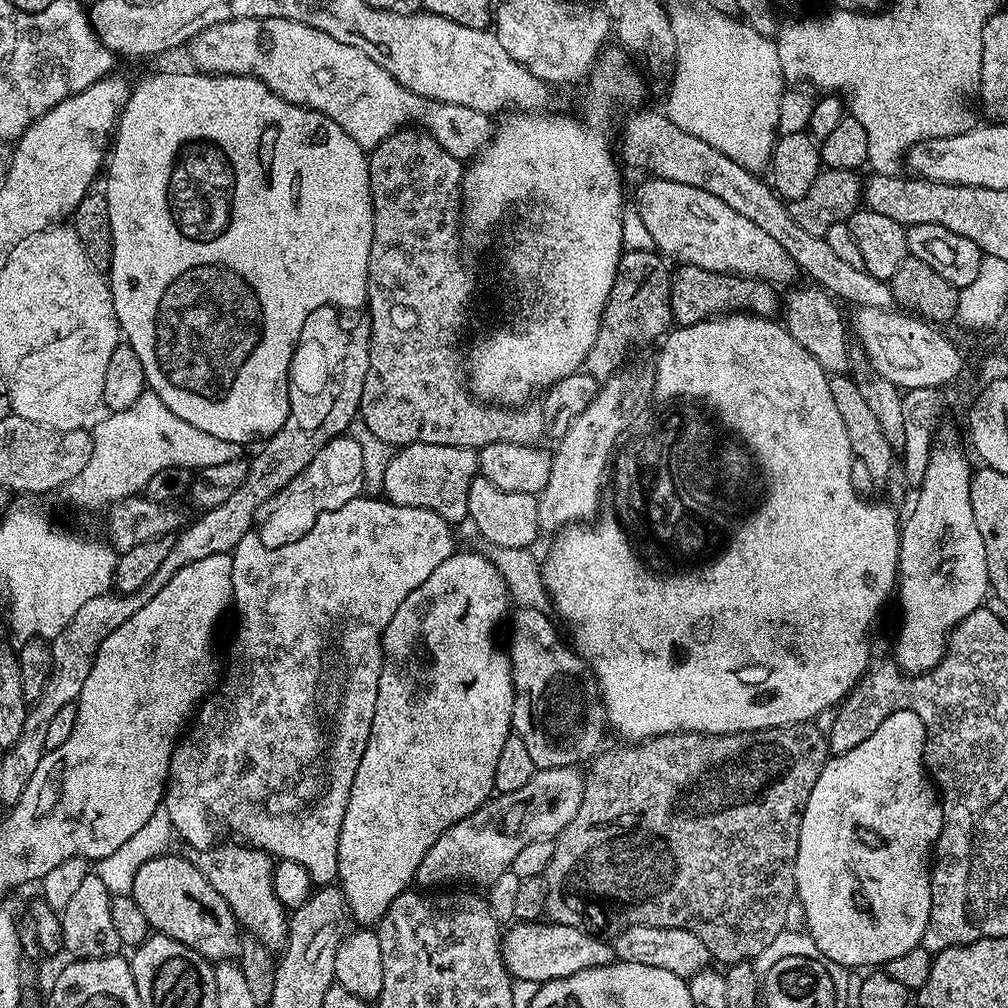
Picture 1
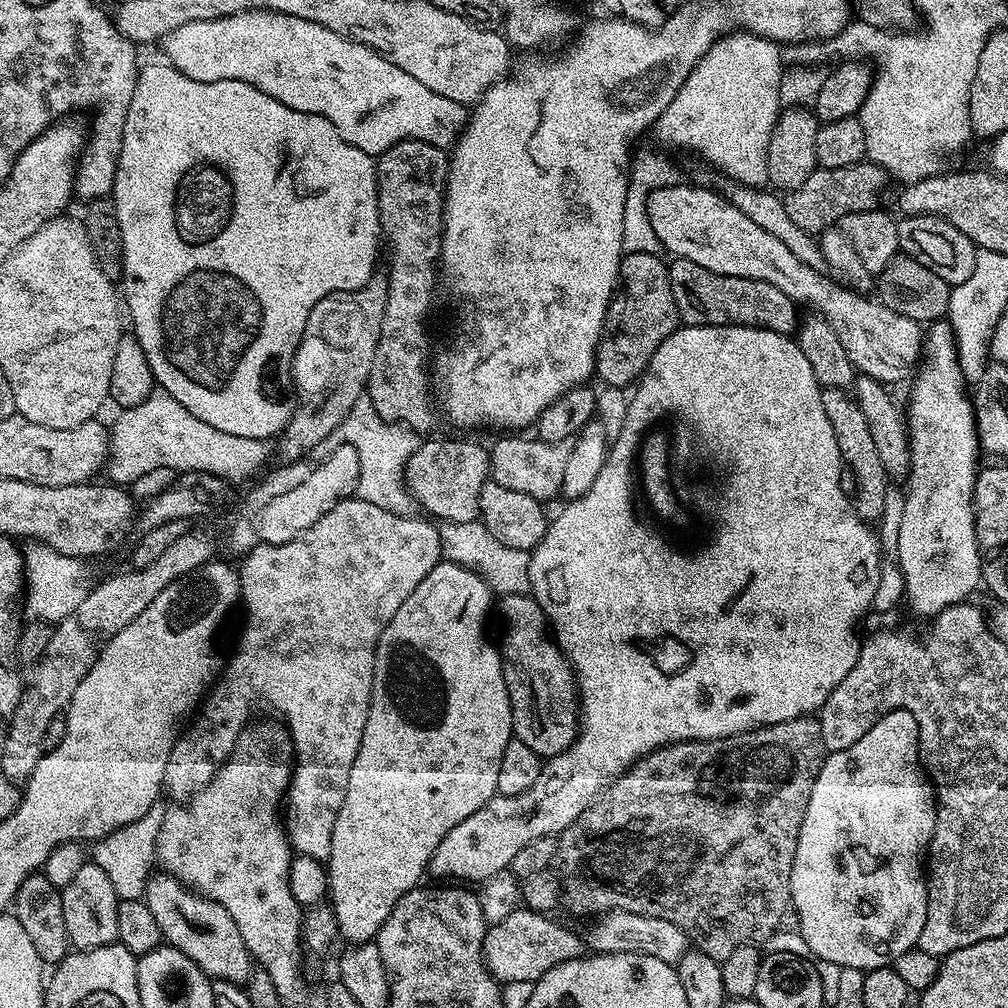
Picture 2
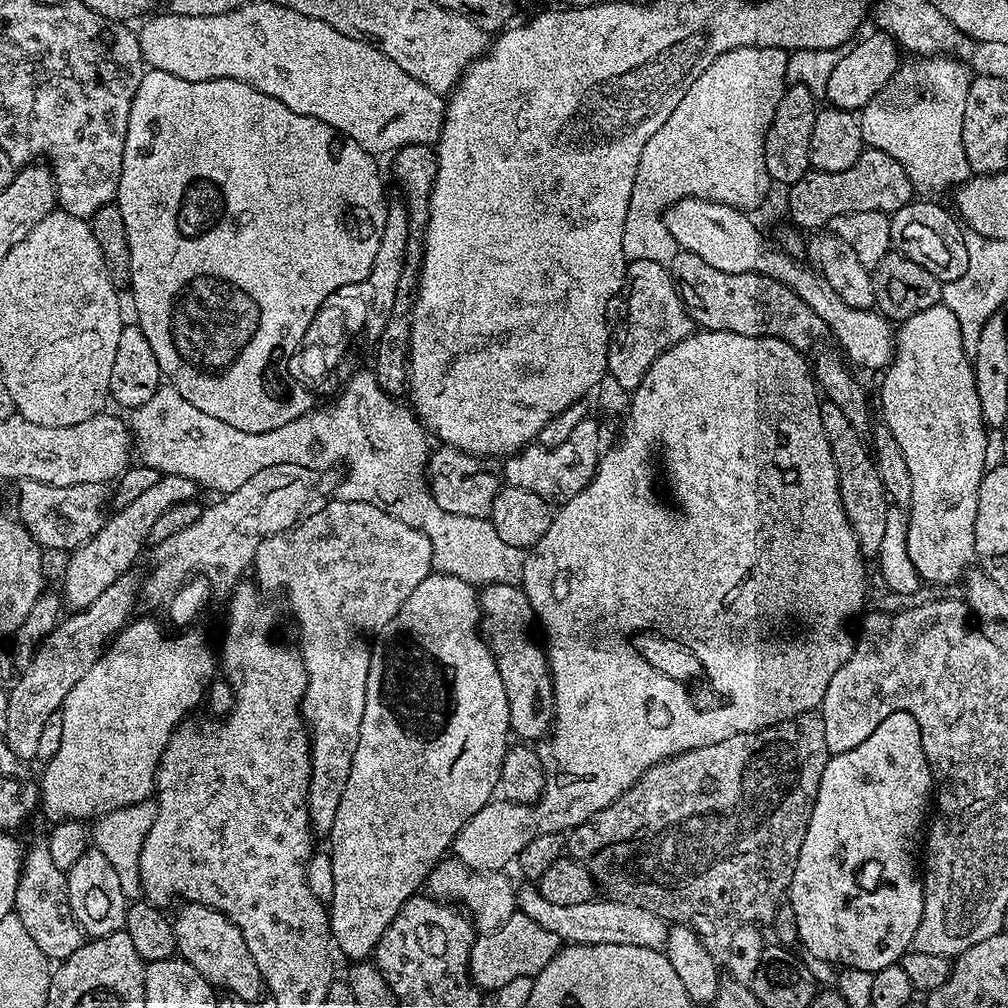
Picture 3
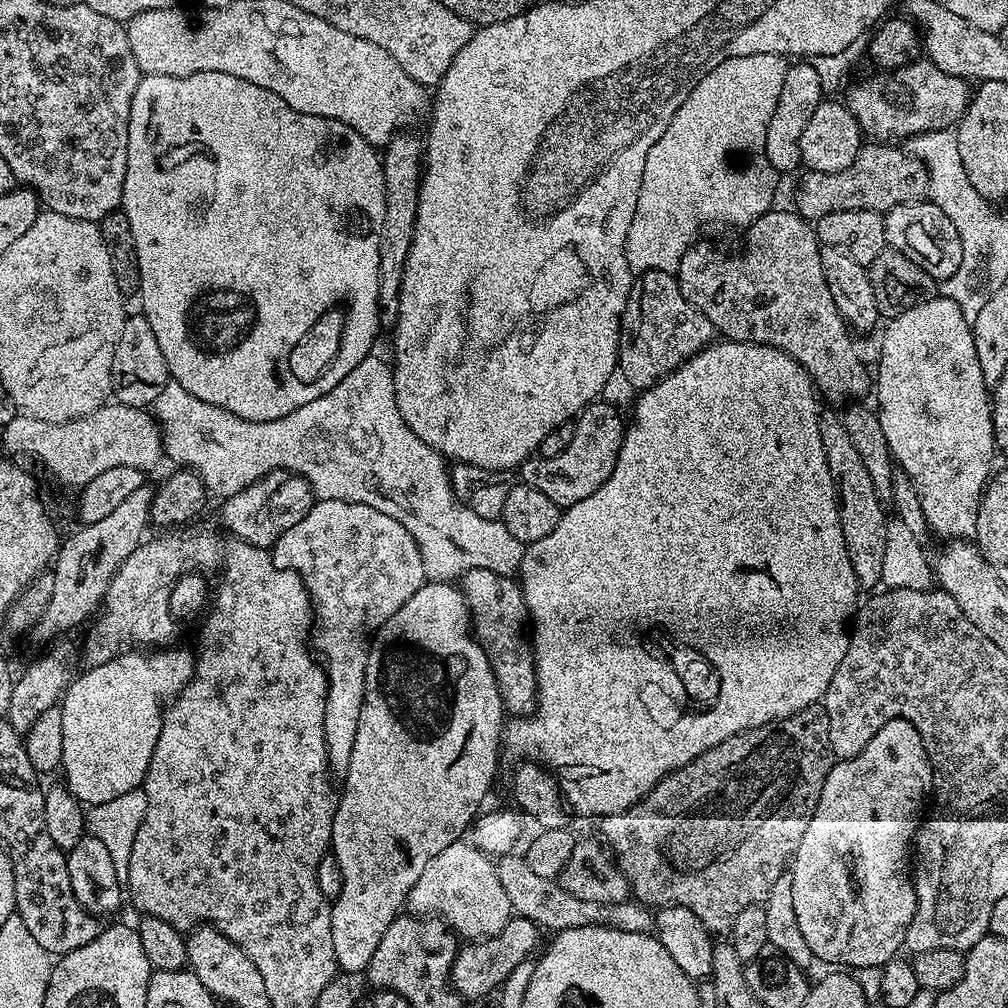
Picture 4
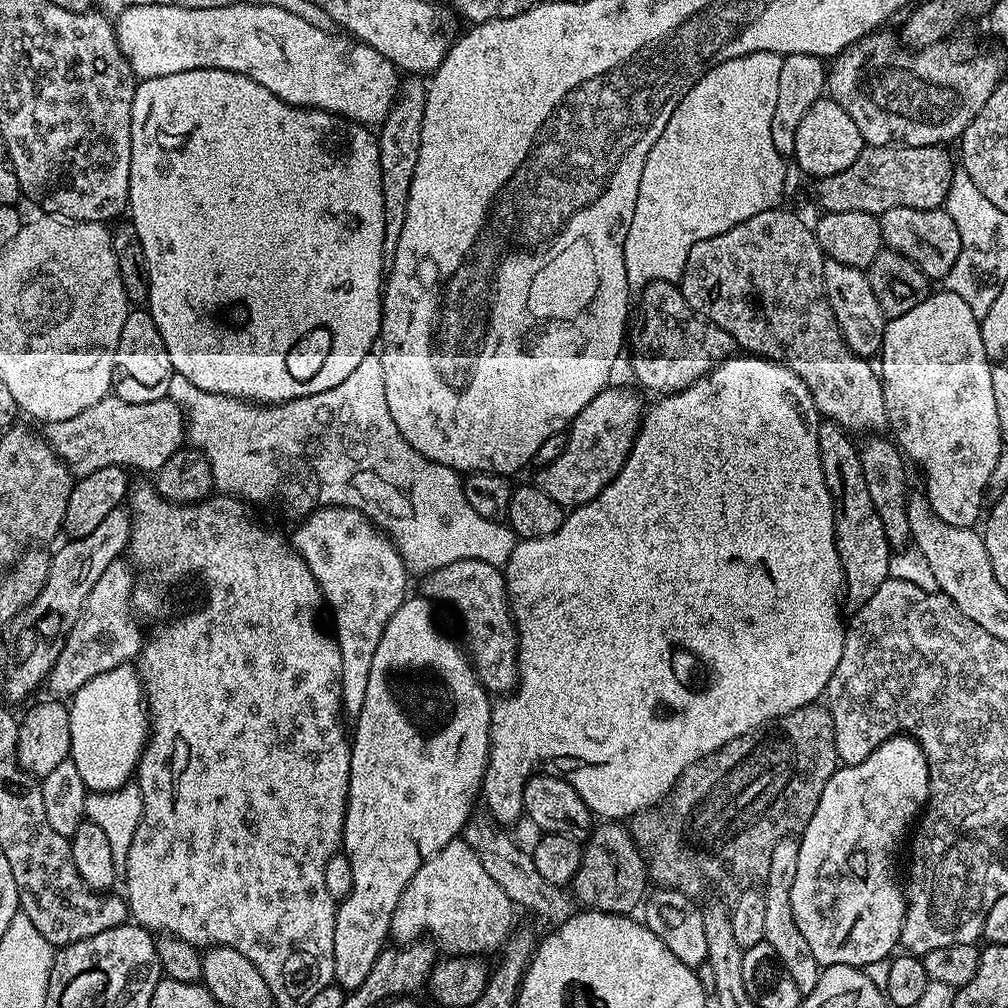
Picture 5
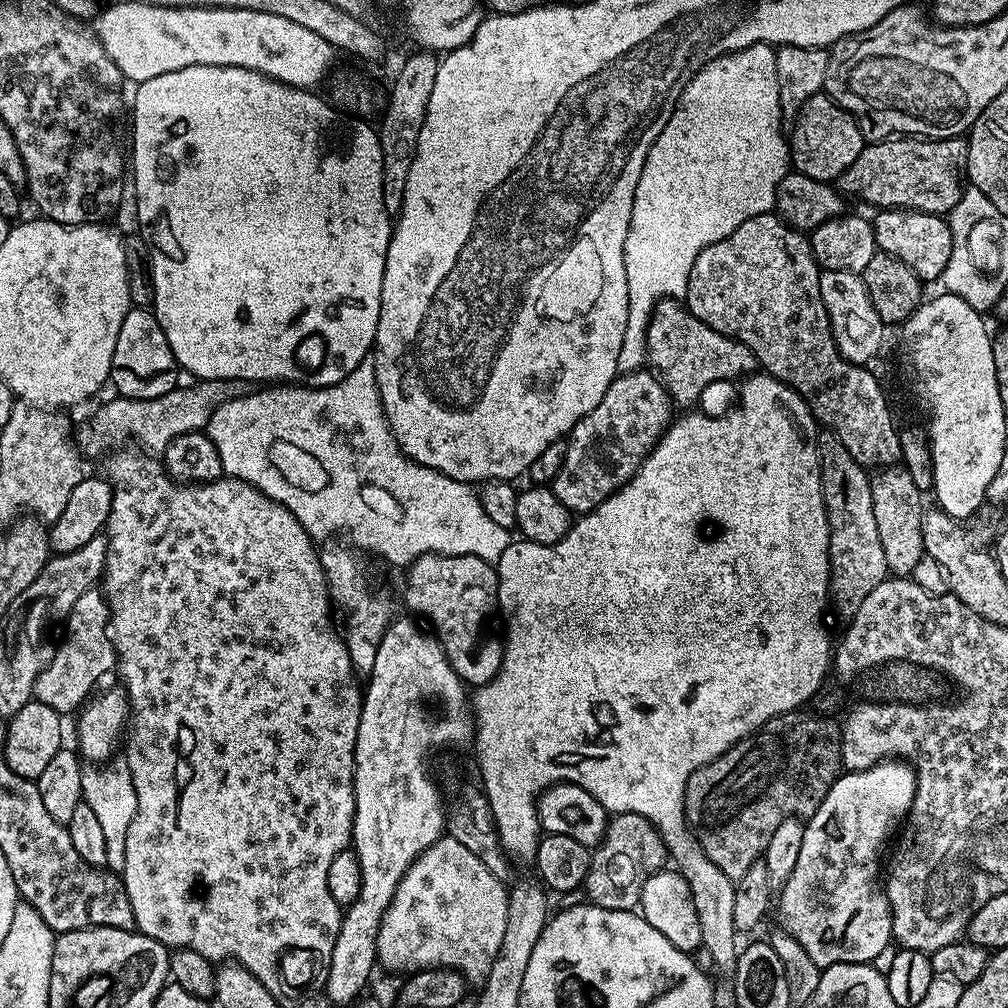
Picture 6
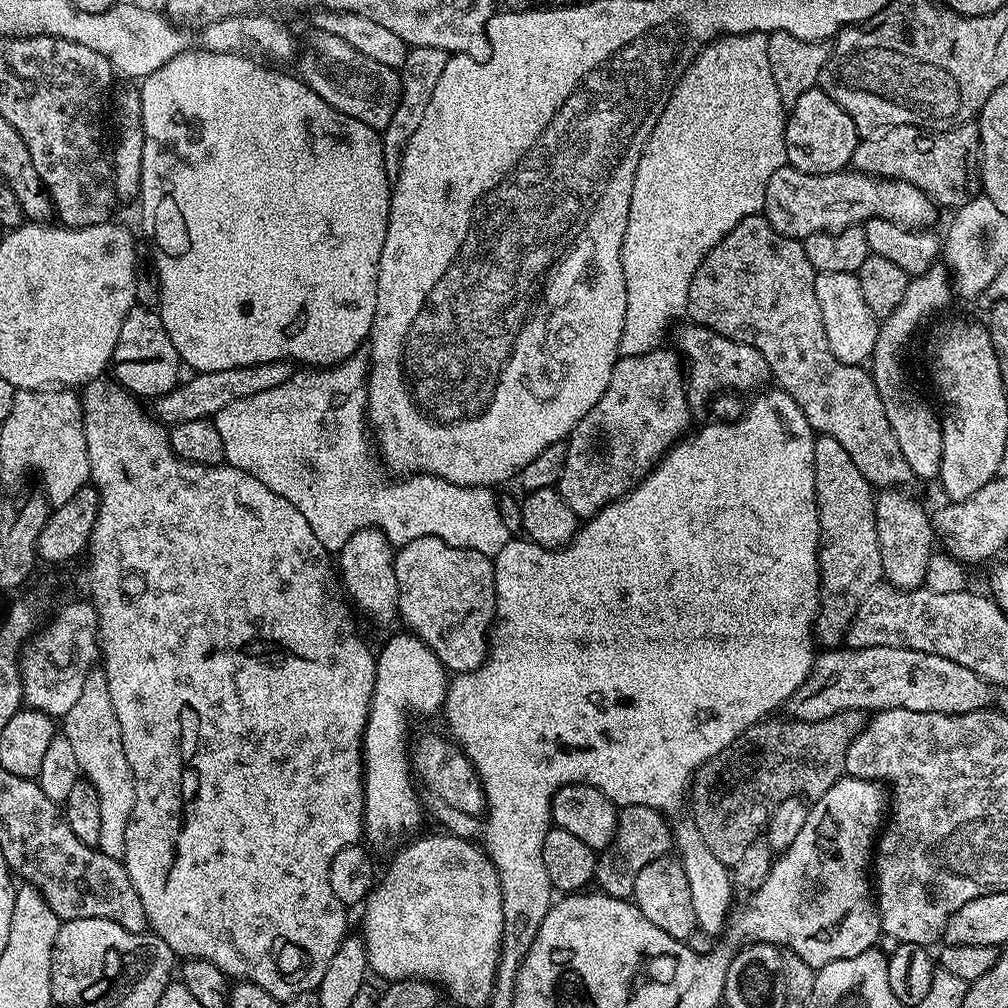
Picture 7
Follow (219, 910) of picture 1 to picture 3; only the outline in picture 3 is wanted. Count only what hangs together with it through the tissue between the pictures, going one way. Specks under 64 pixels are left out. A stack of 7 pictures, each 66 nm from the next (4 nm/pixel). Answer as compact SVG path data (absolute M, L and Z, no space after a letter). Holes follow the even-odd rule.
M190 903L181 908L184 909L172 920L179 959L190 962L190 966L194 966L194 970L198 970L198 974L202 974L202 978L221 993L253 1002L261 999L266 992L264 979L258 970L258 962L250 958L242 930L238 930L228 916L213 908Z

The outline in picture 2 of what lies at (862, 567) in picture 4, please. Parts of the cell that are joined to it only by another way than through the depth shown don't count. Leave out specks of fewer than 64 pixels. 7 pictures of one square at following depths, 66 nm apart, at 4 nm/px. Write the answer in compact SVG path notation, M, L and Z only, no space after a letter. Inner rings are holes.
M821 388L822 406L826 409L826 416L834 426L834 438L838 438L838 450L845 469L852 471L856 479L856 496L854 492L854 507L856 513L865 522L879 521L883 514L886 490L890 485L886 470L883 469L881 459L878 458L877 447L874 446L873 435L866 424L866 417L856 404L855 399L842 388Z

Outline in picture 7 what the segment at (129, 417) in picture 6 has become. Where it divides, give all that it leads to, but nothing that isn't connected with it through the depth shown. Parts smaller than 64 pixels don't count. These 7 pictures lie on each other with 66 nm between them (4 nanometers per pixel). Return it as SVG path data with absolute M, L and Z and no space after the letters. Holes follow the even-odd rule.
M287 360L266 362L258 366L238 366L234 370L196 372L188 381L185 379L177 383L176 387L166 394L155 397L154 416L159 423L165 426L181 424L187 420L214 418L223 408L230 406L230 402L250 398L250 394L262 394L262 390L274 390L274 386L282 386L282 382L289 380L293 374L293 365Z

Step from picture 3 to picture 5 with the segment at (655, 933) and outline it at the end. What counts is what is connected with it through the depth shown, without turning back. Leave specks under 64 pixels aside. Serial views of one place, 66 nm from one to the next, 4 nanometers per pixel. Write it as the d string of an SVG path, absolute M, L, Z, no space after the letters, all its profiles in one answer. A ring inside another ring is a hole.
M483 815L469 816L462 838L470 846L470 850L474 850L474 854L478 854L486 874L490 874L490 878L494 878L494 882L498 882L498 886L502 886L506 898L510 898L517 909L525 908L526 911L533 912L534 915L541 916L544 920L559 922L570 918L574 911L573 897L561 885L546 882L546 878L542 878L542 874L538 874L538 866L534 866L531 851L527 847L519 848L504 833L507 831L494 823L491 815Z

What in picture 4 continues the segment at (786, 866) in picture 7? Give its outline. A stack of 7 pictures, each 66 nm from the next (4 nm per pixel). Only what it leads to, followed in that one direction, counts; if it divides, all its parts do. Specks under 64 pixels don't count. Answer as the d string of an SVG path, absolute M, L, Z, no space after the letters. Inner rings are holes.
M908 720L886 722L886 726L882 726L882 730L878 730L878 734L874 734L874 738L870 738L870 742L866 742L866 750L862 750L849 760L837 759L833 763L826 782L822 786L818 806L810 818L810 826L806 826L806 834L802 834L802 842L798 842L798 850L790 864L790 875L794 886L794 914L798 914L798 926L802 926L802 938L806 938L813 957L817 961L825 960L826 963L832 964L828 966L843 966L848 970L856 970L852 968L876 970L893 959L899 953L896 951L904 948L908 927L916 913L916 886L910 875L910 853L914 848L916 829L921 823L922 813L925 811L924 799L927 796L929 799L933 788L932 767L928 764L924 743L916 727Z

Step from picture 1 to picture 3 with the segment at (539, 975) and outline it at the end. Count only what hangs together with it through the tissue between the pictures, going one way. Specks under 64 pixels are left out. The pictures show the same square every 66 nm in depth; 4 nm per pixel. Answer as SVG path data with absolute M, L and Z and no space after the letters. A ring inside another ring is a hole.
M517 911L510 918L506 918L506 922L502 922L502 926L498 926L494 932L477 935L470 950L468 975L477 988L494 994L502 986L506 986L506 982L514 982L514 978L534 978L556 957L561 947L558 934L550 934L550 930L538 926L534 918L526 918L526 914Z

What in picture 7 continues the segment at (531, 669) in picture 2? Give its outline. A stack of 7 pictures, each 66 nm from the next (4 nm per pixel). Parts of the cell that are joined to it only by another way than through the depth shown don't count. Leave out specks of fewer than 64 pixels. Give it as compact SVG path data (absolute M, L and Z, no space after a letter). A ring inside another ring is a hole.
M427 536L414 538L414 542L403 545L395 553L393 568L400 591L398 616L401 621L404 619L403 627L422 642L426 642L426 646L434 650L434 654L449 673L472 672L475 668L481 668L488 656L492 621L496 619L496 587L492 560L469 548L450 546L438 538Z

